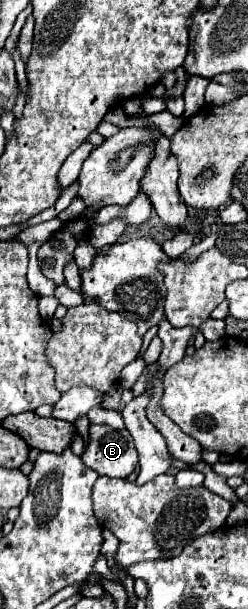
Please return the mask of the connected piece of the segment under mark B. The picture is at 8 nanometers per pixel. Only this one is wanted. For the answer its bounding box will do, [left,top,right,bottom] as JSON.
[81,425,137,477]

